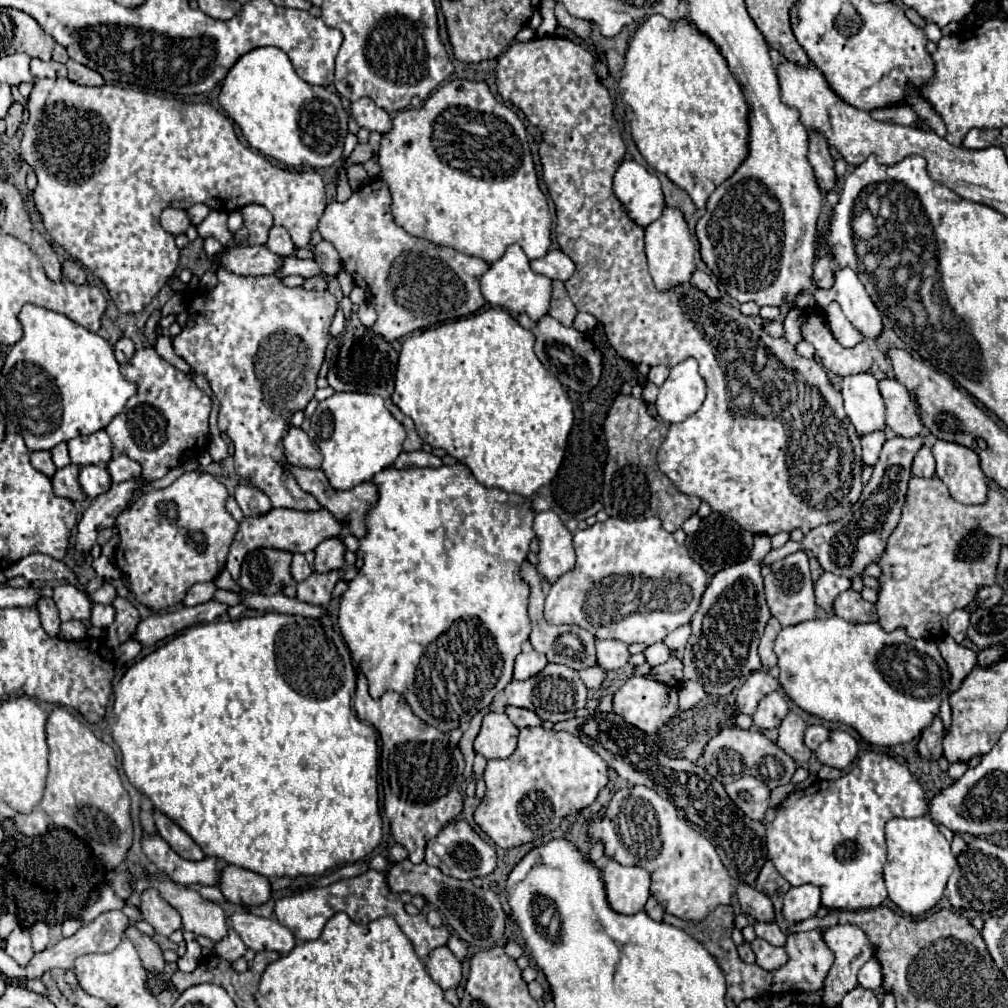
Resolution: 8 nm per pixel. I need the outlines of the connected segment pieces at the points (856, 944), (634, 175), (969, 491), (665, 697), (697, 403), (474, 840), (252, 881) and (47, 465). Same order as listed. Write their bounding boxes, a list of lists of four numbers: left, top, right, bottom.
[[822,926,874,1006],[614,160,666,226],[932,440,988,504],[614,676,680,736],[656,358,706,424],[426,822,496,880],[218,866,272,906],[30,452,56,478]]

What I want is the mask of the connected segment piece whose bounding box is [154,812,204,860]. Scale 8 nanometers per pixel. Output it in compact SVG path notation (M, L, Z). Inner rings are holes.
M154 812L154 822L158 828L158 834L170 844L170 848L174 848L174 852L178 852L178 856L182 856L186 860L202 860L204 858L204 852L200 850L200 846L170 818L166 818L160 812Z

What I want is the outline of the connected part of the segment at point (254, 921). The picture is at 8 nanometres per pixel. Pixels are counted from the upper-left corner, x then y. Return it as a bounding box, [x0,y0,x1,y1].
[230,912,296,956]

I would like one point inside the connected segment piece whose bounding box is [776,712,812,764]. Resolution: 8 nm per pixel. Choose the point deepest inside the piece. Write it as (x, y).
(791, 730)

